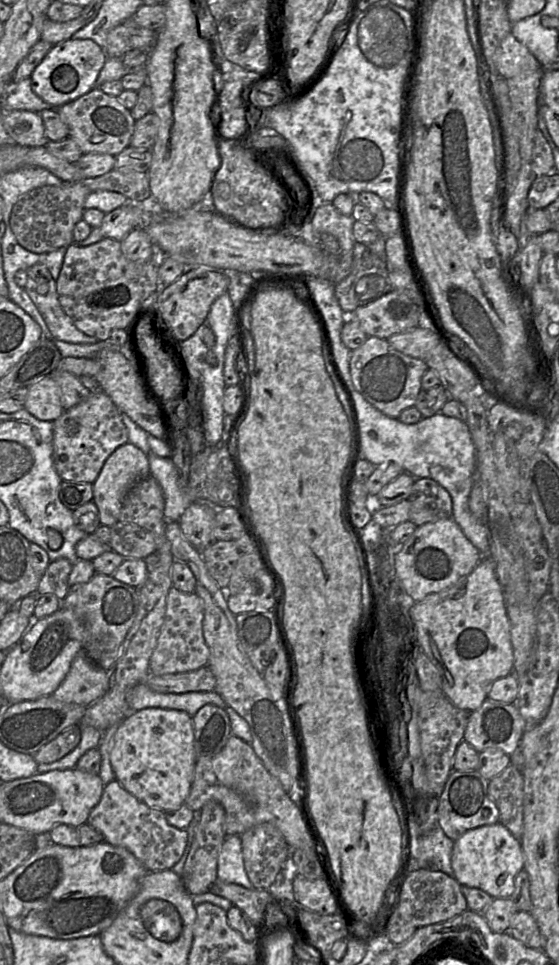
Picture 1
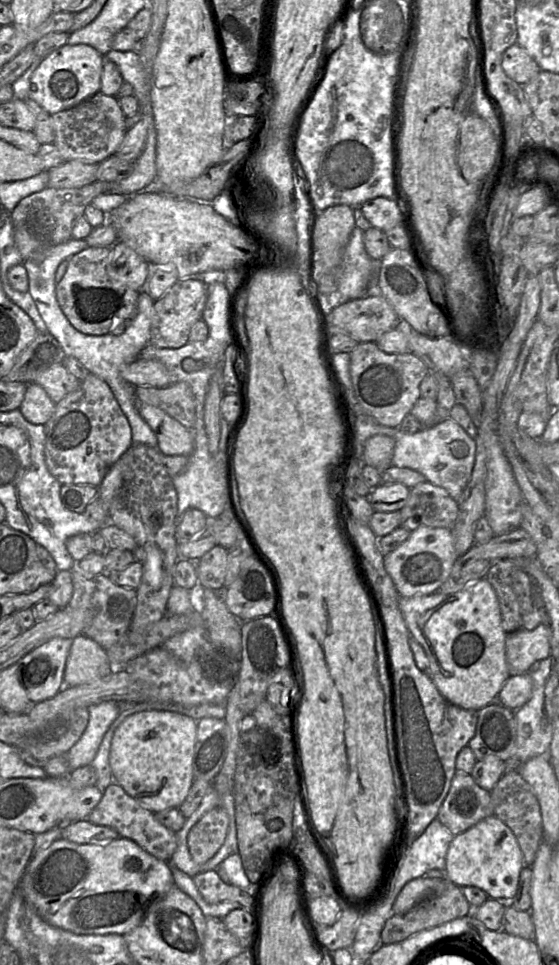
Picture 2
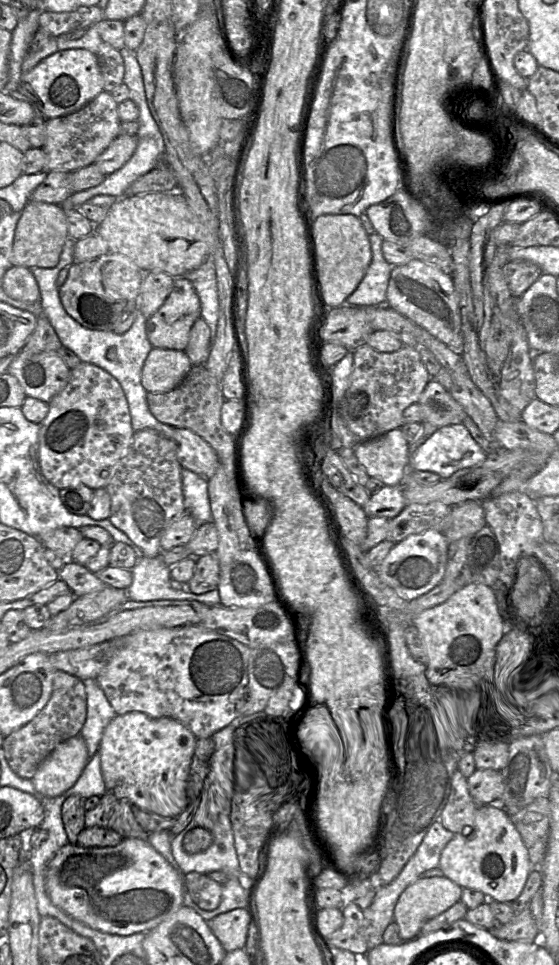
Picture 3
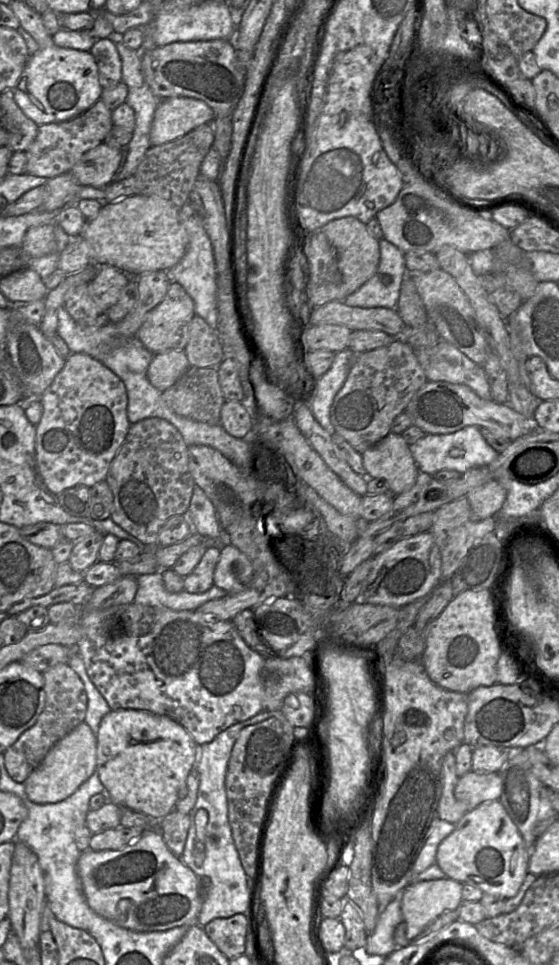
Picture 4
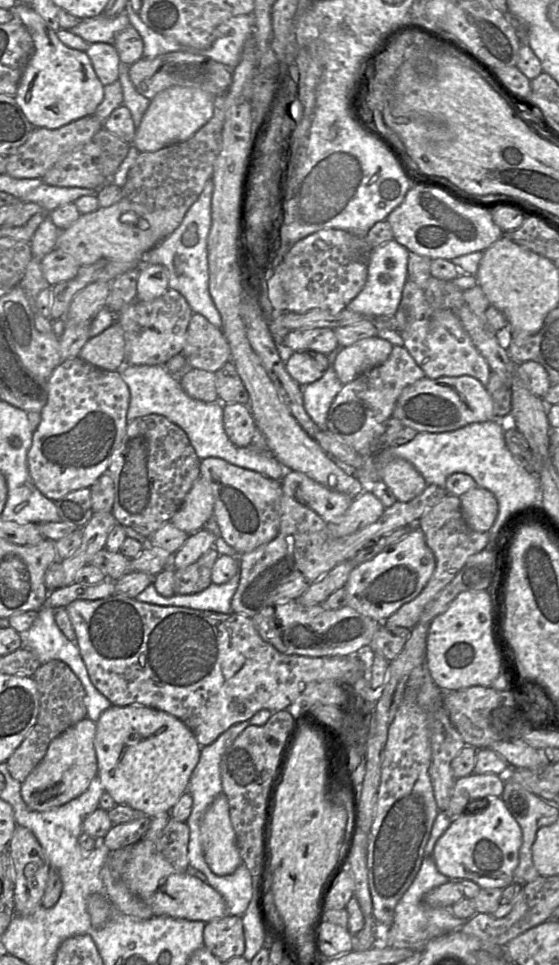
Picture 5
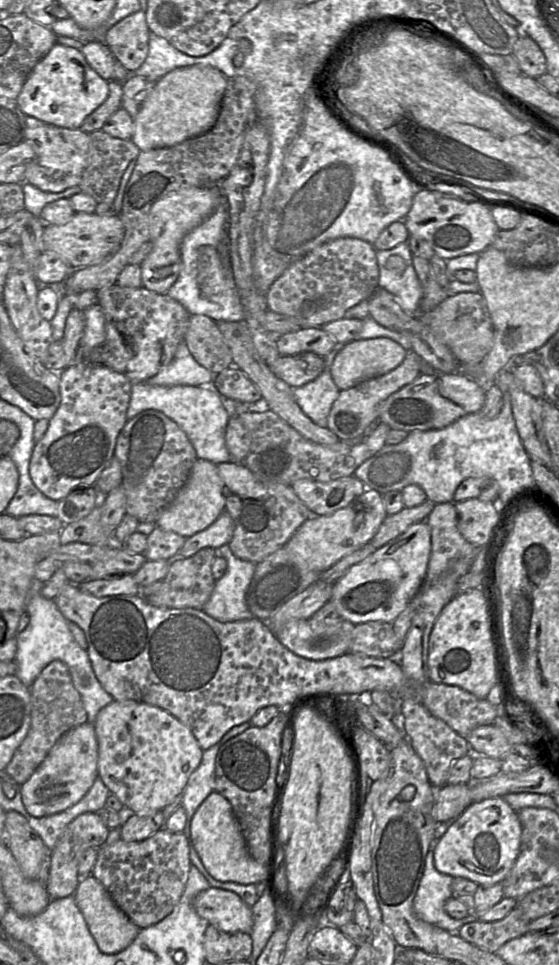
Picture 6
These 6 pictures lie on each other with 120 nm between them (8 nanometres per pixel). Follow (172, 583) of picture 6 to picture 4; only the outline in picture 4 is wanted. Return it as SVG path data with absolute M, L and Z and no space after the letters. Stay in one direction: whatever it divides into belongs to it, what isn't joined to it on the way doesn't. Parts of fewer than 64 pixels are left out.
M208 547L194 570L184 577L184 591L201 594L214 585L214 572L220 557L218 547Z

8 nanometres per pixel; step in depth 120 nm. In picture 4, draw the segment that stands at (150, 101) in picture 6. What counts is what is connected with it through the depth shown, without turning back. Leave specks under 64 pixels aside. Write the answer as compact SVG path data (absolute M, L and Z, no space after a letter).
M170 97L158 103L150 129L152 146L177 140L197 127L214 122L213 110L203 101Z

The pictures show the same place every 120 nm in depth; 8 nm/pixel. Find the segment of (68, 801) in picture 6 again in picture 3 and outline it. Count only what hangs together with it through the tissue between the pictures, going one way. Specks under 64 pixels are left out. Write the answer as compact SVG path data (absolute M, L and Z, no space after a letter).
M76 735L59 744L42 762L32 784L44 796L60 796L77 782L89 759L85 740Z

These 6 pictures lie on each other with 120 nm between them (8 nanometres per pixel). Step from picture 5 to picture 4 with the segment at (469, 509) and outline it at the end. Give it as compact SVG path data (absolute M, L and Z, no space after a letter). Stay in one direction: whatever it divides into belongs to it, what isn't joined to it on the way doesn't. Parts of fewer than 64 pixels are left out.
M489 481L470 491L466 498L474 520L483 520L497 515L506 496L506 489L498 481Z

